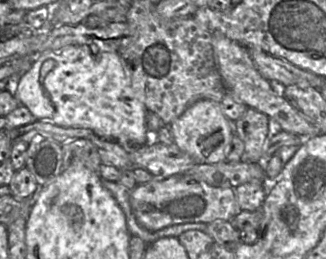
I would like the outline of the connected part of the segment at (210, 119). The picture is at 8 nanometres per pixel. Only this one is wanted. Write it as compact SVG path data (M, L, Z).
M199 100L167 126L173 135L175 145L196 163L216 164L226 161L226 149L232 140L234 122L224 116L220 103Z

